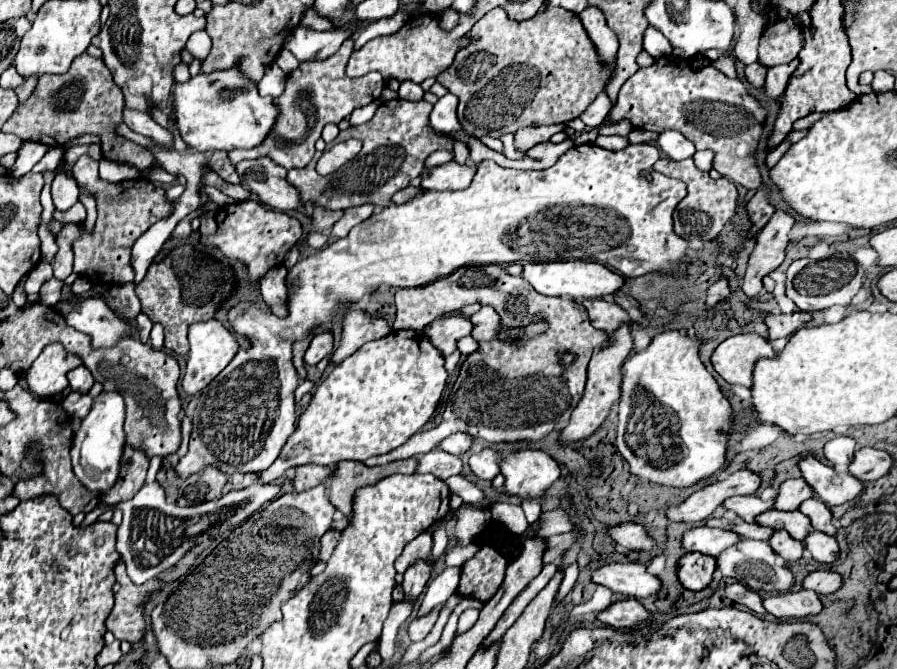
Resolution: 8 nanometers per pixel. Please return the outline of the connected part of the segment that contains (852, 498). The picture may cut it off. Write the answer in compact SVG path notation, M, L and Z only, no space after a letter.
M812 456L800 460L800 470L804 480L814 488L816 496L826 502L826 506L856 504L866 492L866 486L856 476L848 472L836 472Z

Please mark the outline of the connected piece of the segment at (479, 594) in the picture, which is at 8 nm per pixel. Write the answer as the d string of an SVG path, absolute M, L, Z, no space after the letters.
M482 546L480 552L462 566L462 578L458 592L486 602L496 594L504 580L506 558L490 546Z

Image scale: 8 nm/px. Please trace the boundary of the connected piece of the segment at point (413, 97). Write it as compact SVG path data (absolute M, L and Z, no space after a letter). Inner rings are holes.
M404 81L400 84L398 90L399 98L408 101L418 101L423 98L424 91L419 84L415 84L411 81Z

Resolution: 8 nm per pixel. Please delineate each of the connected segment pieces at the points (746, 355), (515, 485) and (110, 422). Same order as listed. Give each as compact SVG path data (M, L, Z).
M754 332L738 334L714 350L712 366L728 384L752 388L752 370L760 358L776 358L770 342Z
M520 450L506 454L502 476L506 478L506 492L522 500L526 520L534 522L542 514L544 494L560 478L560 466L540 450Z
M102 392L94 398L90 414L82 420L72 440L72 466L78 480L90 490L106 494L120 476L120 458L124 452L124 398L118 392Z

